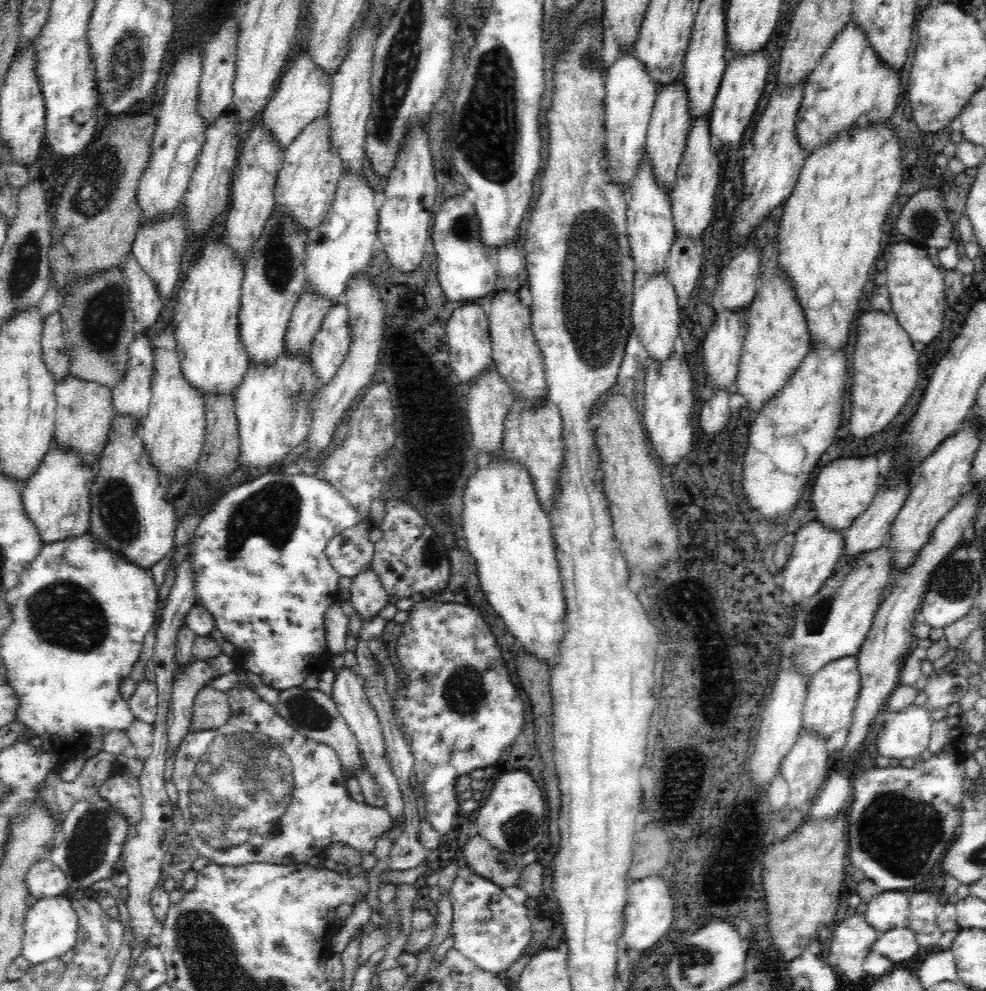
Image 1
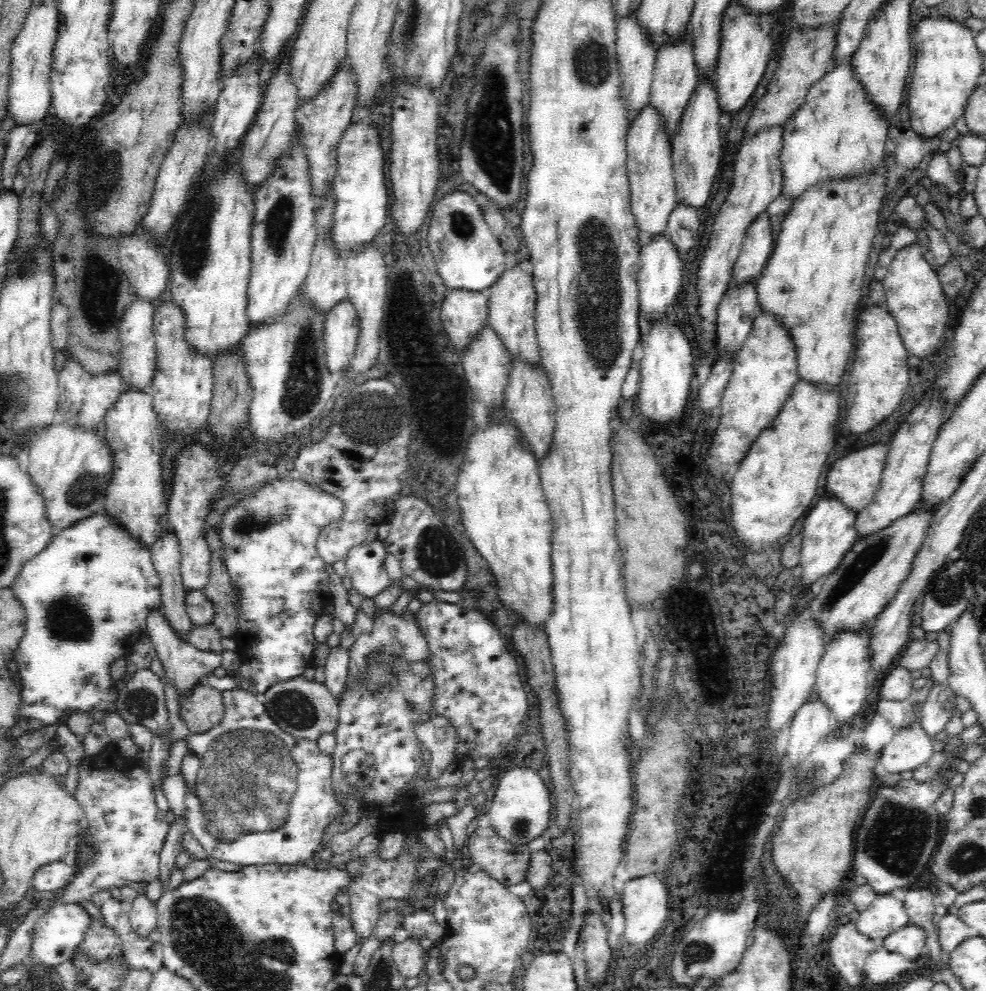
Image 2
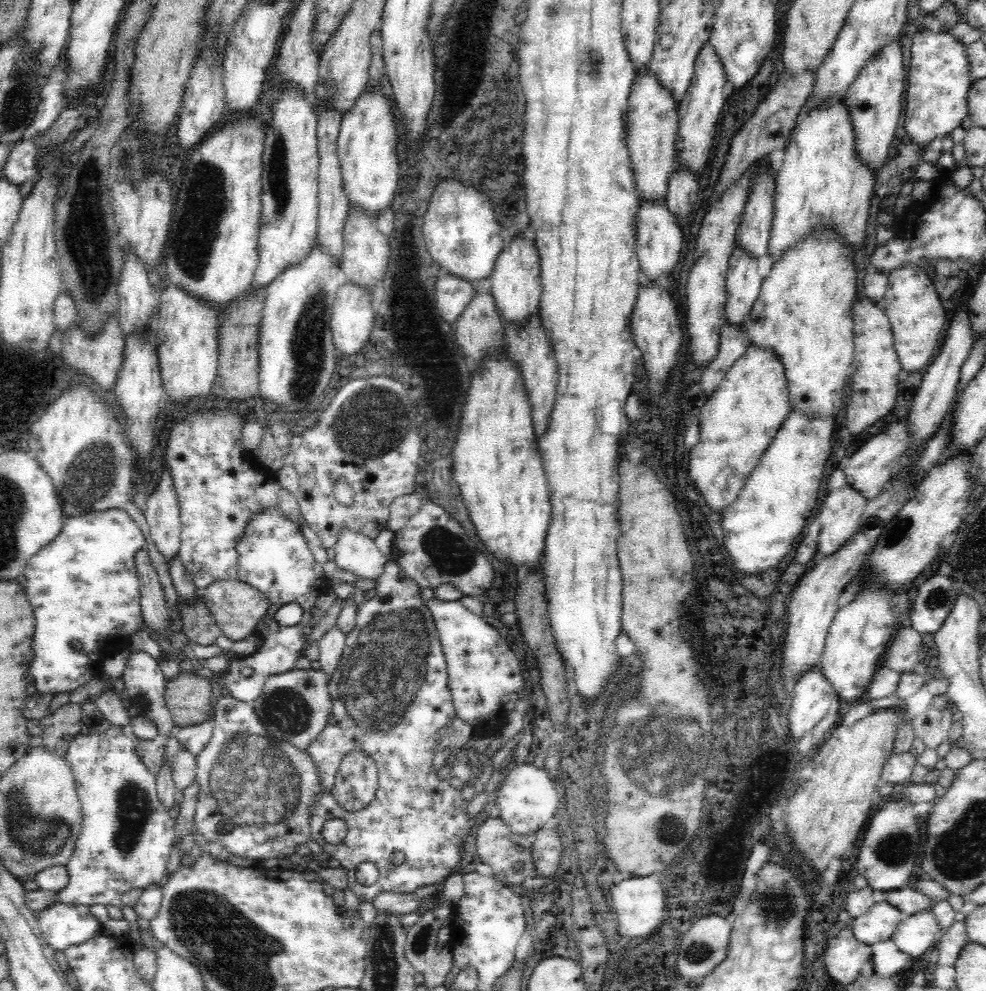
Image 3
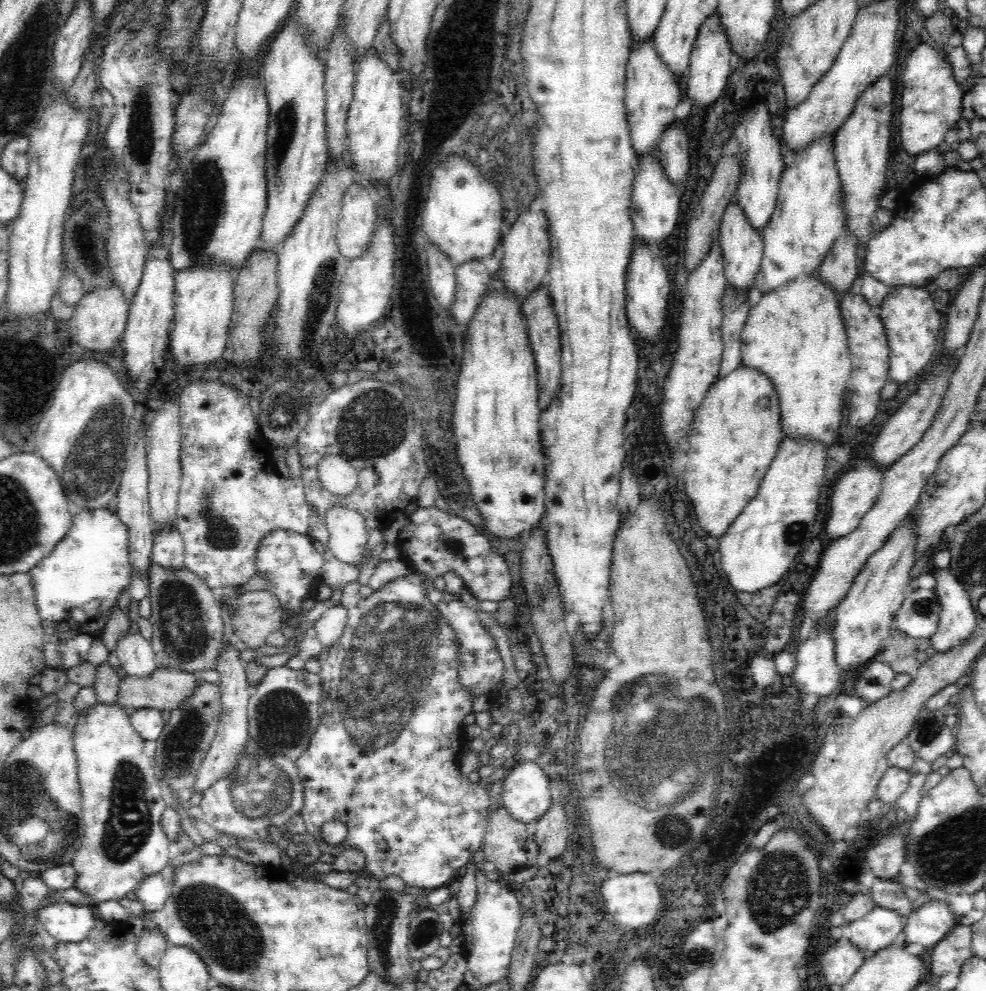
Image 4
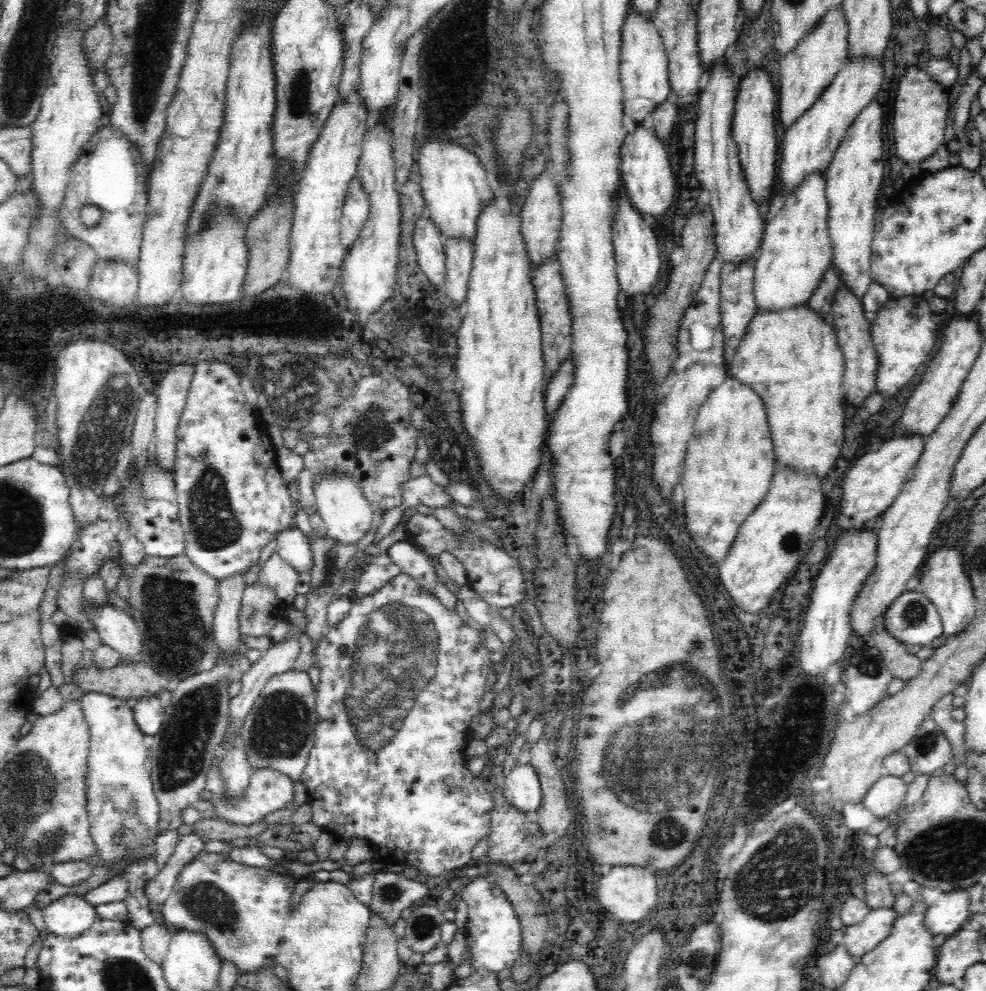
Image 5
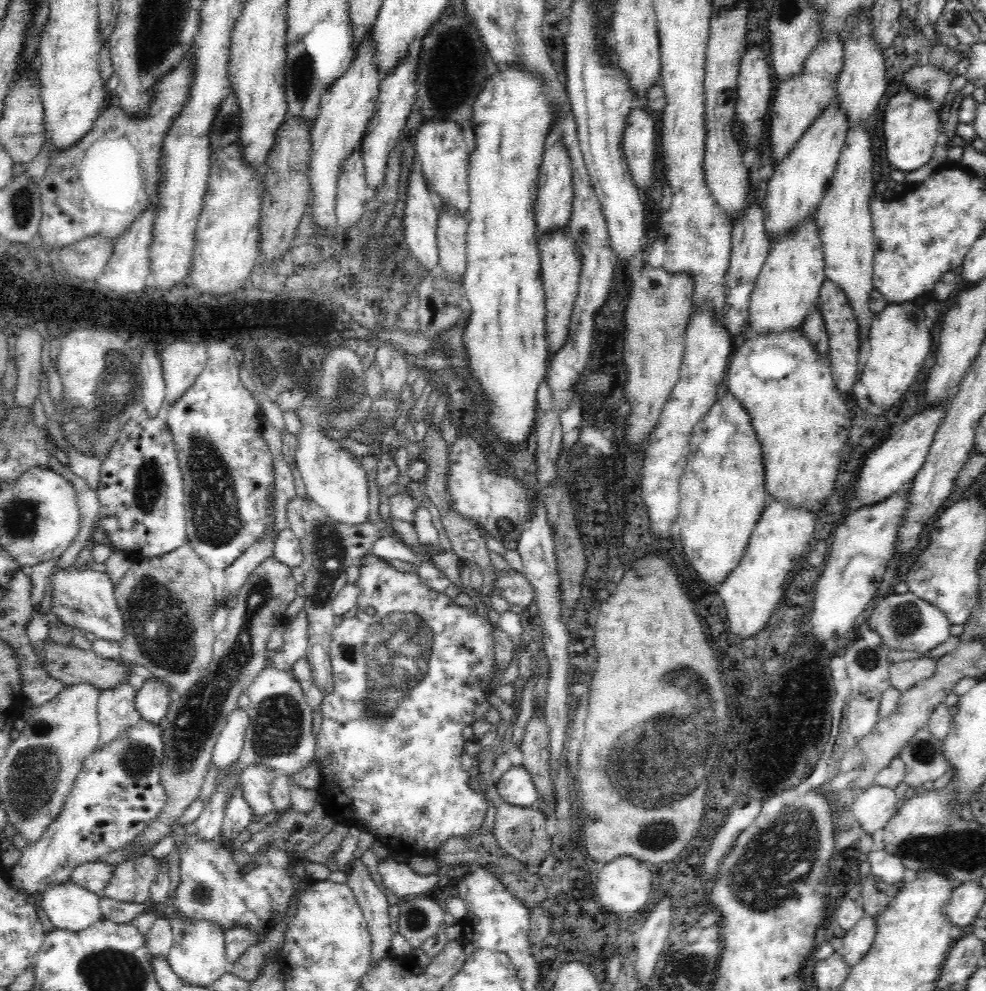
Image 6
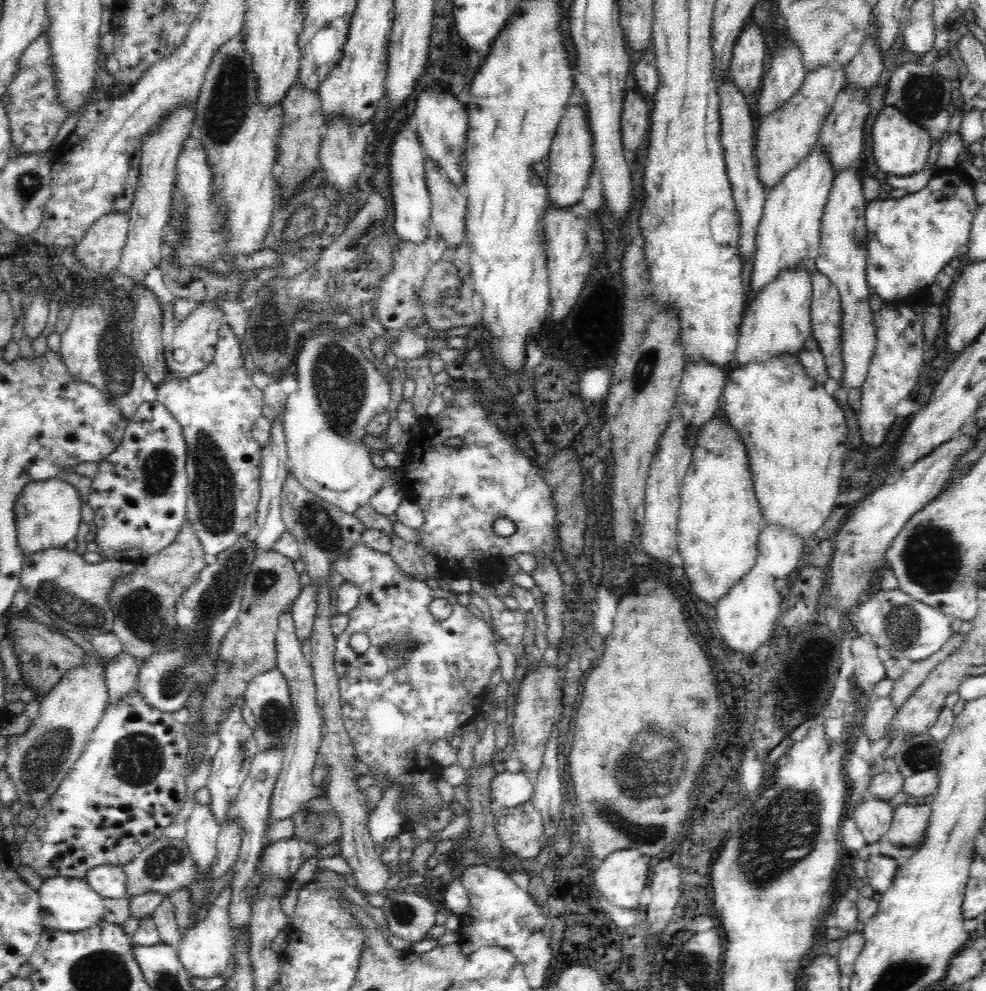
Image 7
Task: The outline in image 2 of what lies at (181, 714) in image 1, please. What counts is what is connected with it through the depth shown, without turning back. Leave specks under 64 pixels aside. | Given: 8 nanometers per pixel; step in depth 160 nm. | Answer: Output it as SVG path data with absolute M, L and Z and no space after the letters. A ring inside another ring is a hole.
M160 605L154 606L148 616L146 616L146 630L147 636L155 648L155 652L161 660L164 670L165 678L172 681L178 690L178 696L184 696L190 688L194 688L194 684L200 682L200 678L204 674L210 674L214 668L220 666L222 657L220 654L198 650L194 645L191 645L188 640L180 637L174 629L169 625L168 619L165 617Z

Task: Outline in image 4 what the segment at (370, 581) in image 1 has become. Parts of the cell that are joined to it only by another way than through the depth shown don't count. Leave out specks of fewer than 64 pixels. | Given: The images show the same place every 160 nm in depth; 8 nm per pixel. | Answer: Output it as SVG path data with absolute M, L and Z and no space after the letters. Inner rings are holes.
M332 506L324 512L328 530L327 547L338 560L354 564L361 556L367 540L367 525L361 512L350 506Z

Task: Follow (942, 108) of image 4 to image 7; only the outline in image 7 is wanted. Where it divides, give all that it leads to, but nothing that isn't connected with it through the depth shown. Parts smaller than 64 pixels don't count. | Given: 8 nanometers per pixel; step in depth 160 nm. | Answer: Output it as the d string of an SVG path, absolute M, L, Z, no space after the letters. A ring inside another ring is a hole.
M886 106L875 116L872 124L872 154L875 165L887 176L912 176L926 164L931 135L918 124L902 115L896 107Z

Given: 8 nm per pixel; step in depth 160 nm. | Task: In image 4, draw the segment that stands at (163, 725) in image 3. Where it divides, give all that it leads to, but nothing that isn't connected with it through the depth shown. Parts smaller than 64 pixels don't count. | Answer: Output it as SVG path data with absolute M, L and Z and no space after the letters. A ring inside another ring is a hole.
M131 626L119 636L114 651L122 670L130 676L148 676L157 667L150 642Z

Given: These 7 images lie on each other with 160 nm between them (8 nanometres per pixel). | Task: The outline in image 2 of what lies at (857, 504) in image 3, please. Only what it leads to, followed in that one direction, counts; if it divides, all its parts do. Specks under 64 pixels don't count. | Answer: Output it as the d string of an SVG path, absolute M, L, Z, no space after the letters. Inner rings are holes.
M828 494L807 512L806 520L803 522L804 529L801 531L803 541L800 566L804 572L799 580L802 584L810 587L818 578L832 574L843 559L843 555L858 541L857 520L858 513L846 508L838 497Z

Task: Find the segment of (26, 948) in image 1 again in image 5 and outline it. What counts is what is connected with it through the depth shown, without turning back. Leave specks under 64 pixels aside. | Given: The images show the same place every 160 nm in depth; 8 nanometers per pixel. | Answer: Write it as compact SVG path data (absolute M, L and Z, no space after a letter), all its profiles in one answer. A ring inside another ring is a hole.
M66 894L42 909L44 926L55 936L75 938L97 920L96 908L80 894Z

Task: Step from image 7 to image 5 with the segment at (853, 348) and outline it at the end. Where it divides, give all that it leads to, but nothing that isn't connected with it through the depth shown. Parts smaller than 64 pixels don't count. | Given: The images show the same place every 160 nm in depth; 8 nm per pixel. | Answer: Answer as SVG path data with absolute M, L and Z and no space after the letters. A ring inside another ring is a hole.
M873 101L854 119L824 174L824 194L828 207L828 235L832 260L842 286L861 299L872 284L871 258L876 226L876 194L882 184L882 106Z

